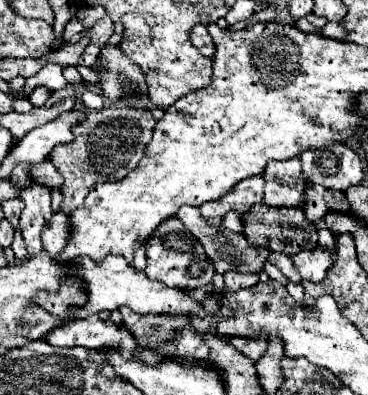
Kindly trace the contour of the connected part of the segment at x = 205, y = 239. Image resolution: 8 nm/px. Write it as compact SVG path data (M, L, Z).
M204 225L204 231L196 231L192 235L204 245L218 273L226 273L228 269L242 269L242 273L258 273L262 271L262 263L270 255L270 249L250 245L242 233L232 233L224 225Z

